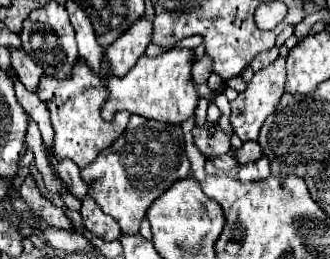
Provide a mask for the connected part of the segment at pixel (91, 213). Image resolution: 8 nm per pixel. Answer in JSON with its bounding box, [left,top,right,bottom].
[80,195,122,241]

